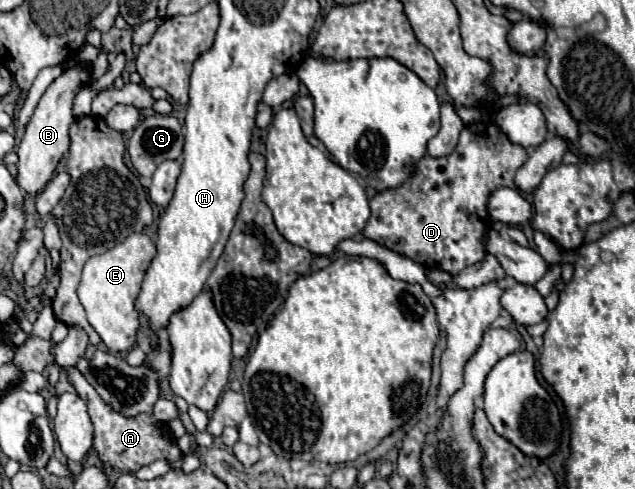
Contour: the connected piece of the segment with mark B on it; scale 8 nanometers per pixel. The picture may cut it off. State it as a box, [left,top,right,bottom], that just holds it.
[17,62,91,196]

